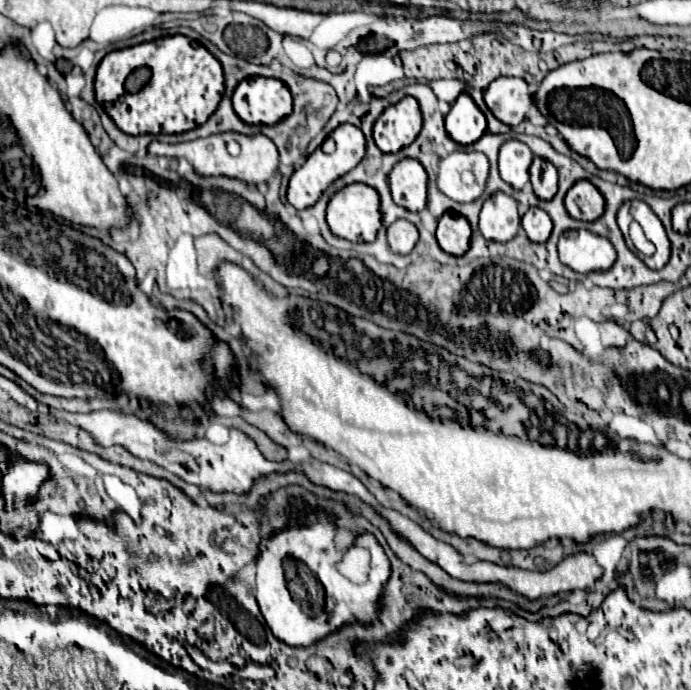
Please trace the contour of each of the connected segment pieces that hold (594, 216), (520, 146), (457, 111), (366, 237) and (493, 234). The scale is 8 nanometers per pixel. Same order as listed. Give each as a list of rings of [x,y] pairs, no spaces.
[[[580,180],[566,194],[566,210],[576,220],[594,222],[604,214],[604,196],[594,184]]]
[[[508,140],[500,148],[500,176],[516,190],[524,188],[530,182],[530,164],[532,164],[534,154],[524,142],[518,140]]]
[[[460,94],[446,116],[448,136],[462,146],[474,144],[486,132],[486,118],[468,94]]]
[[[350,184],[344,186],[342,190],[338,190],[330,204],[328,204],[328,214],[326,214],[328,226],[330,230],[340,236],[346,238],[350,242],[374,242],[376,234],[382,226],[382,212],[380,212],[380,194],[366,184]]]
[[[504,192],[492,194],[480,212],[480,232],[486,240],[508,242],[520,230],[520,214],[516,200]]]

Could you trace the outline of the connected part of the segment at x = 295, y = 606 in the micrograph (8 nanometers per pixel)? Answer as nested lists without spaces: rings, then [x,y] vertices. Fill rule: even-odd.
[[[298,504],[300,510],[308,516],[310,526],[302,528],[298,524],[298,514],[292,514],[290,528],[278,532],[270,540],[259,545],[256,558],[256,600],[260,610],[272,630],[272,634],[288,646],[308,648],[324,640],[332,632],[340,630],[348,622],[372,624],[382,606],[384,584],[388,582],[390,560],[386,558],[382,546],[372,534],[364,534],[362,546],[372,554],[372,570],[366,584],[354,584],[348,578],[340,576],[332,554],[332,520],[328,514],[316,516],[304,504]],[[338,612],[338,618],[330,624],[330,616]]]

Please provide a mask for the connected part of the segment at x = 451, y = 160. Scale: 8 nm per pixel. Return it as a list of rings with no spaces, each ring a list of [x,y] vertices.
[[[452,152],[440,162],[438,188],[456,202],[472,202],[482,196],[490,162],[482,152]]]

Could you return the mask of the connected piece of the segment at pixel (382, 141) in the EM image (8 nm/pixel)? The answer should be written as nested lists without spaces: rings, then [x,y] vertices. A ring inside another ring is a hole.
[[[406,96],[380,114],[374,124],[374,140],[382,152],[398,152],[414,142],[420,128],[422,112],[418,100]]]

